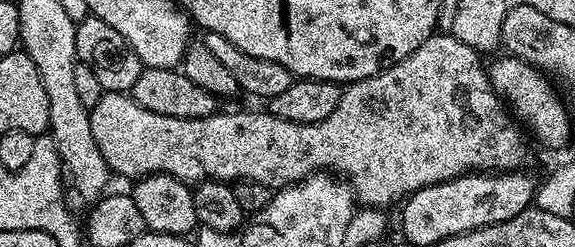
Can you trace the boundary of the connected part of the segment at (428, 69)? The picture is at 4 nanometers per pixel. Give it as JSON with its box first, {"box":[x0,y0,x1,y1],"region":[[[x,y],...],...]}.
{"box":[89,34,528,209],"region":[[[432,34],[425,43],[417,46],[417,50],[413,50],[413,54],[409,54],[392,68],[385,68],[378,72],[376,76],[370,76],[364,80],[357,80],[354,84],[346,85],[343,88],[341,102],[337,102],[337,110],[333,110],[333,114],[329,114],[329,118],[325,118],[316,124],[289,122],[271,115],[266,110],[260,110],[260,112],[223,112],[223,110],[216,110],[211,116],[202,116],[201,118],[169,118],[161,114],[153,114],[153,110],[145,110],[145,106],[137,106],[137,102],[130,94],[104,92],[101,102],[97,102],[97,106],[89,109],[93,138],[97,142],[97,150],[101,150],[108,169],[114,175],[116,172],[119,176],[138,178],[140,176],[152,176],[155,172],[163,172],[166,176],[177,178],[188,186],[194,186],[200,180],[221,180],[224,182],[252,180],[258,184],[269,186],[272,190],[278,190],[286,188],[289,184],[297,184],[306,176],[313,176],[317,172],[328,172],[345,178],[346,183],[351,186],[351,191],[355,193],[356,201],[368,208],[386,209],[387,204],[393,203],[394,200],[396,202],[402,201],[408,194],[421,190],[425,186],[433,186],[458,176],[464,176],[466,172],[514,172],[522,169],[524,167],[523,163],[527,160],[528,137],[519,121],[508,111],[503,101],[499,99],[499,95],[495,93],[488,69],[485,67],[484,57],[475,52],[473,46],[465,46],[465,42],[461,42],[456,36],[450,34],[439,35]]]}

